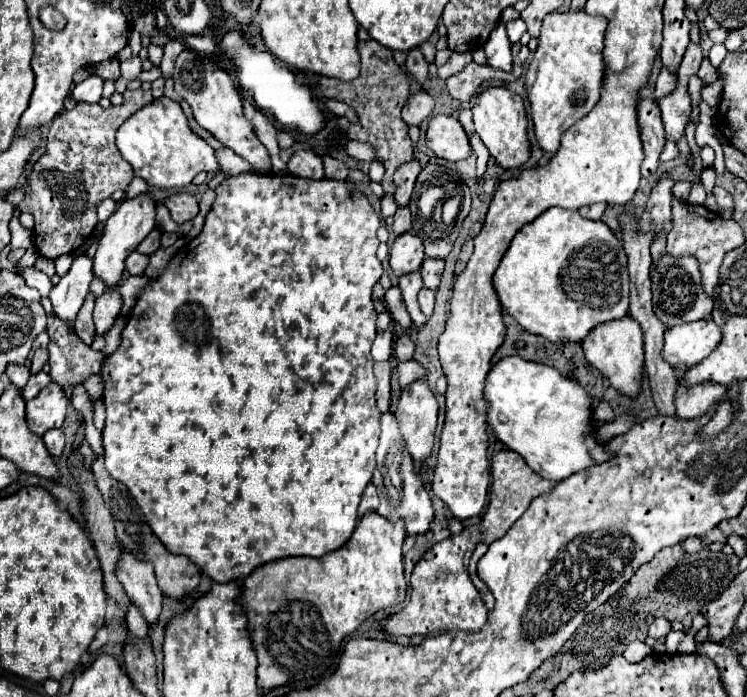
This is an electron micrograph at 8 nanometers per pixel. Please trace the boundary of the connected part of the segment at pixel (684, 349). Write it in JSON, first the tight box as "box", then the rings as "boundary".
{"box":[664,319,722,367],"boundary":[[[712,319],[676,325],[666,331],[664,359],[676,367],[678,363],[696,365],[706,359],[722,341],[722,331]]]}

